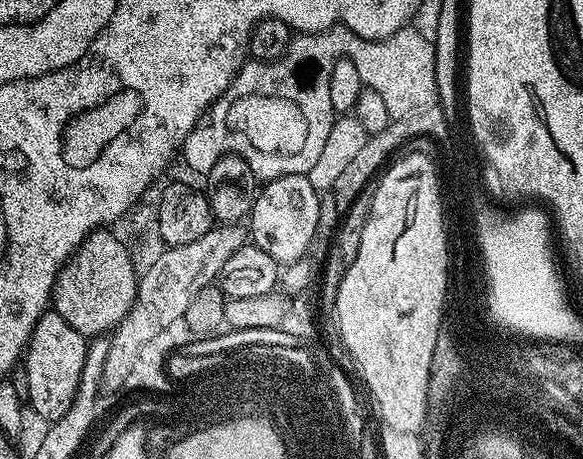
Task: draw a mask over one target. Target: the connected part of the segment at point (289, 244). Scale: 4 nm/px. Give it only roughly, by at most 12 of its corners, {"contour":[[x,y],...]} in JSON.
{"contour":[[306,175],[264,182],[250,242],[281,265],[311,251],[320,192]]}

